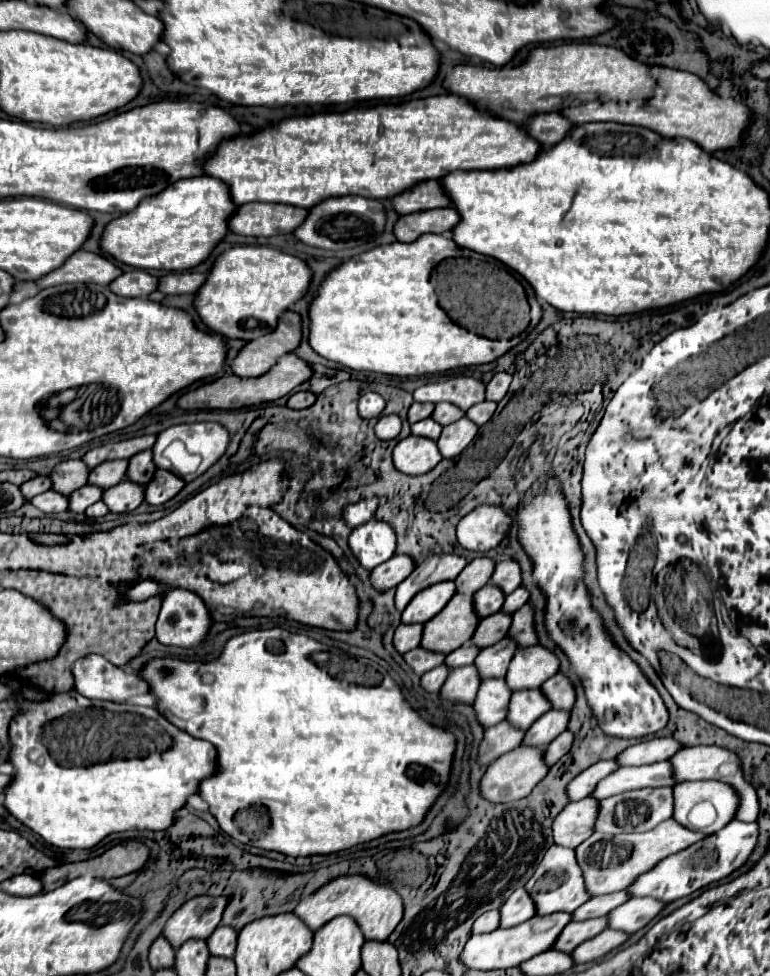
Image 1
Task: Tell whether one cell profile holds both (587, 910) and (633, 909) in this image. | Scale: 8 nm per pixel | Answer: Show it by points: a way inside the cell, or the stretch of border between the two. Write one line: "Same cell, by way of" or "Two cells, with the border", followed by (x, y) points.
Two cells, with the border (606, 916), (609, 911), (615, 910), (615, 907), (618, 907), (620, 904), (625, 903), (625, 901), (628, 901), (630, 898)

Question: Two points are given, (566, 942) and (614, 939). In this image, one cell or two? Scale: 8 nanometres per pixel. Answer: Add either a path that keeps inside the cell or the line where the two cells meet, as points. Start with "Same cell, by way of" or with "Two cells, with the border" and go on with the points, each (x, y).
Two cells, with the border (569, 952), (573, 952), (575, 947), (578, 947), (586, 942), (587, 939), (591, 939), (591, 937), (598, 935), (607, 928)

